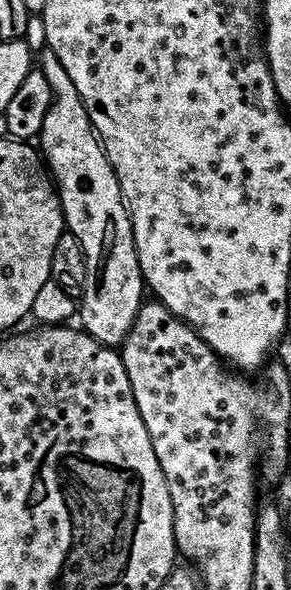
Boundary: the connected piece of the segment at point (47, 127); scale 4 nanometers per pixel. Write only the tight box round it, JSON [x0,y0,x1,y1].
[39,55,143,347]

